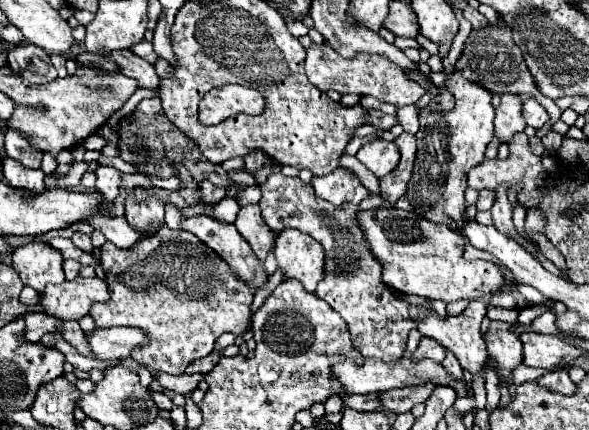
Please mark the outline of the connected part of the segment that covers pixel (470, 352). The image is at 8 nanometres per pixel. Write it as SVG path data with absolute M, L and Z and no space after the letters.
M470 301L468 309L462 315L458 315L458 317L452 317L452 315L440 317L432 309L432 305L410 305L410 317L418 323L416 329L424 337L430 337L430 339L438 341L440 345L444 345L446 349L450 349L458 357L462 369L470 371L472 375L482 375L482 371L484 371L482 365L486 361L486 355L488 355L486 343L482 341L482 333L480 333L480 323L482 323L484 315L486 315L486 307L480 301Z

